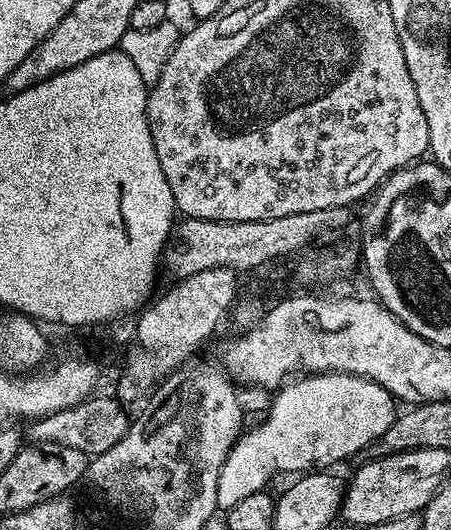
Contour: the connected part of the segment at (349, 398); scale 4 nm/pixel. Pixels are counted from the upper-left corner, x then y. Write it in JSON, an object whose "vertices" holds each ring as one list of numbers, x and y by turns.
{"vertices":[[315,373,312,375,301,375,292,383,286,383,272,394,273,406,269,409,269,414,265,417,262,425,257,425,254,429,246,428,238,437,237,441,231,447,231,451,227,455,227,459,223,463,223,471,219,475,219,483,217,484,217,507,218,510,224,511,235,507,235,503,239,503,239,499,247,499,247,495,255,495,262,492,266,488,265,485,272,479,276,473,293,473,289,475,304,475,310,471,325,471,329,465,337,465,340,461,356,458,357,453,363,447,367,447,375,439,379,439,383,435,383,431,387,431,387,427,391,427,395,416,395,399,388,393,379,383,369,381,366,377,356,377,353,373]]}

